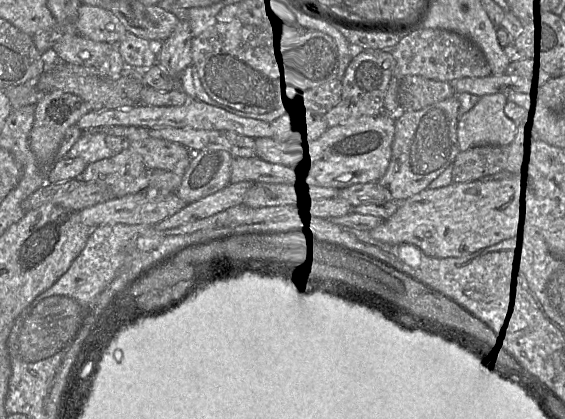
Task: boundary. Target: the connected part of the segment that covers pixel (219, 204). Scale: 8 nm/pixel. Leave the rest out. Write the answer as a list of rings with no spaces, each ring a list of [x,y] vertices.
[[[240,181],[229,183],[226,187],[192,203],[174,213],[172,216],[154,225],[156,230],[162,231],[184,225],[212,216],[229,207],[243,203],[247,191],[254,182]]]

